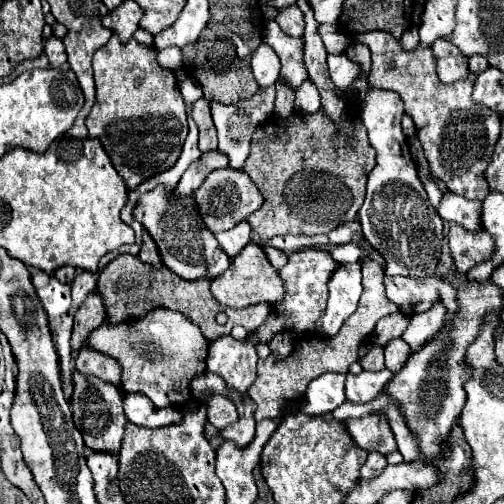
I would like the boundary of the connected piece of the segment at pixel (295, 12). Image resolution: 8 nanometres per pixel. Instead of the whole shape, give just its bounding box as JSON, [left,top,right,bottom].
[274,5,304,37]

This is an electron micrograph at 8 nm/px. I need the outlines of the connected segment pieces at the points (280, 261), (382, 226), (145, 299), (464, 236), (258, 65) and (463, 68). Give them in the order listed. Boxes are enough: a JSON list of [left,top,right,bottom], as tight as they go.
[[264,247,288,269],[358,89,444,279],[98,255,272,341],[446,223,496,275],[252,47,280,87],[434,41,468,83]]

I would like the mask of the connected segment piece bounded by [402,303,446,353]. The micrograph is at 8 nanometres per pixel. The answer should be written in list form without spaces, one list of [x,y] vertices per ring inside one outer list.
[[[436,303],[430,311],[412,315],[410,325],[404,331],[404,335],[402,335],[402,339],[410,345],[412,353],[422,349],[436,335],[436,331],[442,329],[444,315],[446,315],[446,309],[444,309],[442,303]]]

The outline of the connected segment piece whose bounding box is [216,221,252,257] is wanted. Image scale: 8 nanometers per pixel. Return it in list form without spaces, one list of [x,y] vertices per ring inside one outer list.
[[[238,223],[234,229],[230,231],[222,231],[216,235],[220,247],[224,249],[224,253],[228,253],[228,257],[234,257],[238,251],[242,251],[242,247],[246,247],[252,239],[252,227],[250,223]]]

